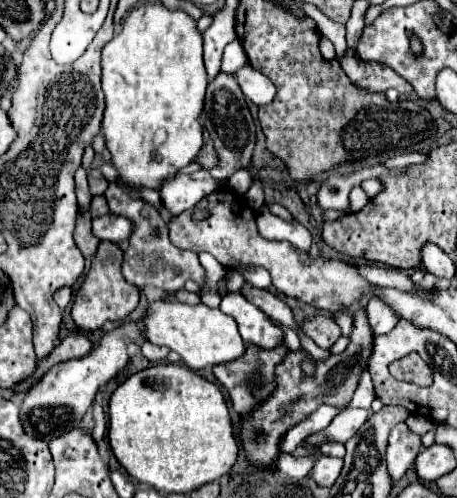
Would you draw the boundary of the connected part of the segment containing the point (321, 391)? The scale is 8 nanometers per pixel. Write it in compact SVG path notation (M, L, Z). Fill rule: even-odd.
M362 307L354 313L354 327L352 327L352 335L350 335L350 343L348 343L346 351L340 355L330 355L330 359L326 359L322 363L318 361L316 363L316 379L310 379L300 369L302 359L308 357L306 351L288 353L286 359L276 367L276 381L278 381L276 393L266 403L262 403L250 417L246 417L242 421L244 449L246 449L252 465L254 467L268 467L270 461L280 451L278 445L280 445L280 439L284 437L284 433L288 429L292 429L294 425L298 425L304 417L314 413L314 409L318 409L318 405L328 403L332 407L344 409L350 403L350 399L358 387L362 371L368 367L368 359L370 359L372 349L374 349L374 333L370 329L370 323L366 321L366 309ZM254 427L264 431L264 439L256 437Z

